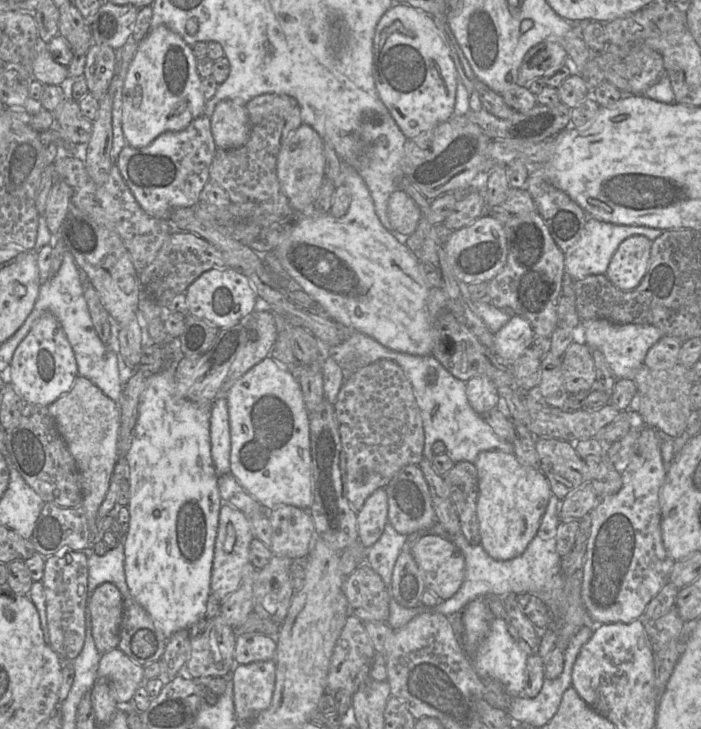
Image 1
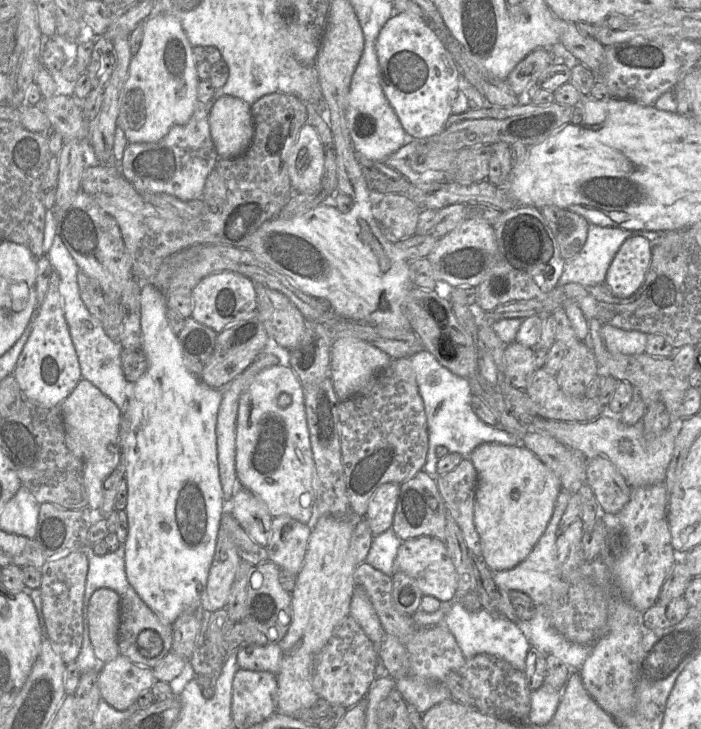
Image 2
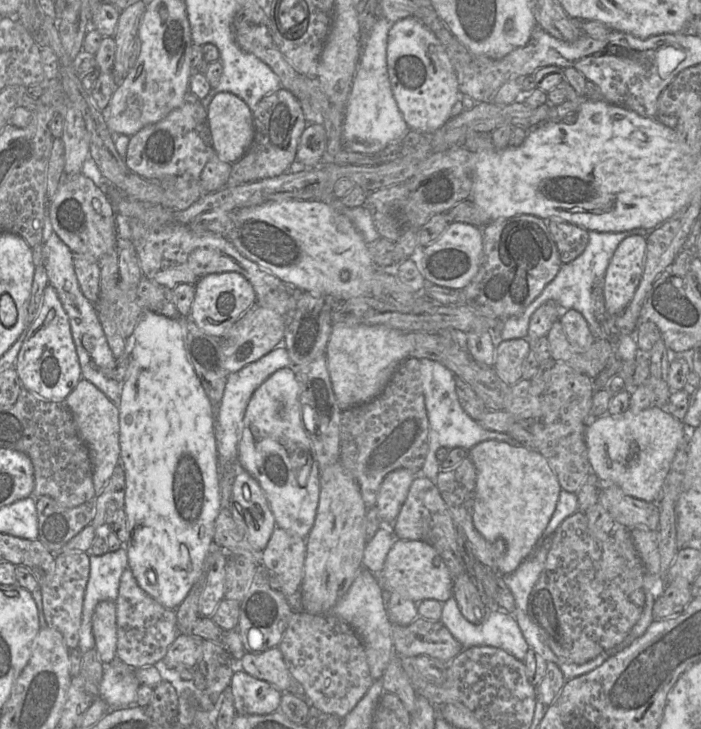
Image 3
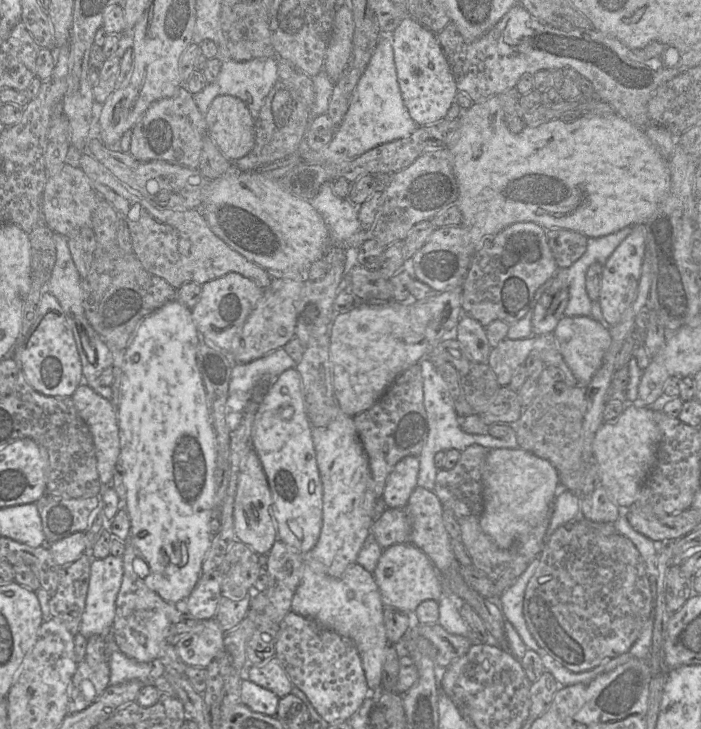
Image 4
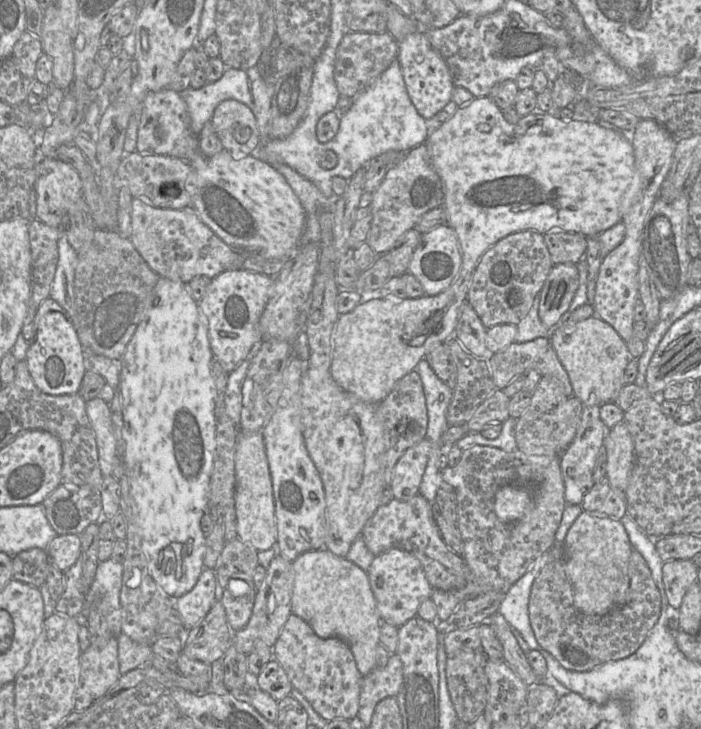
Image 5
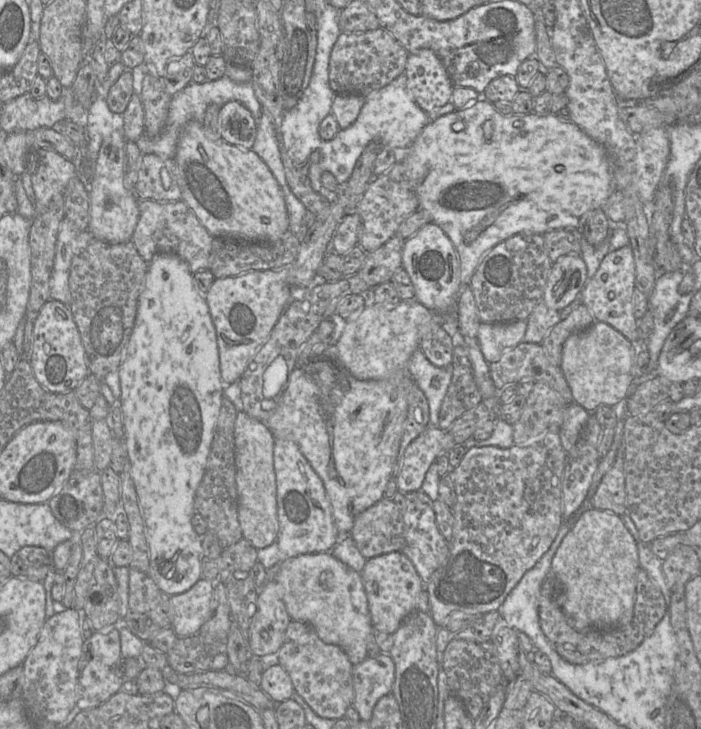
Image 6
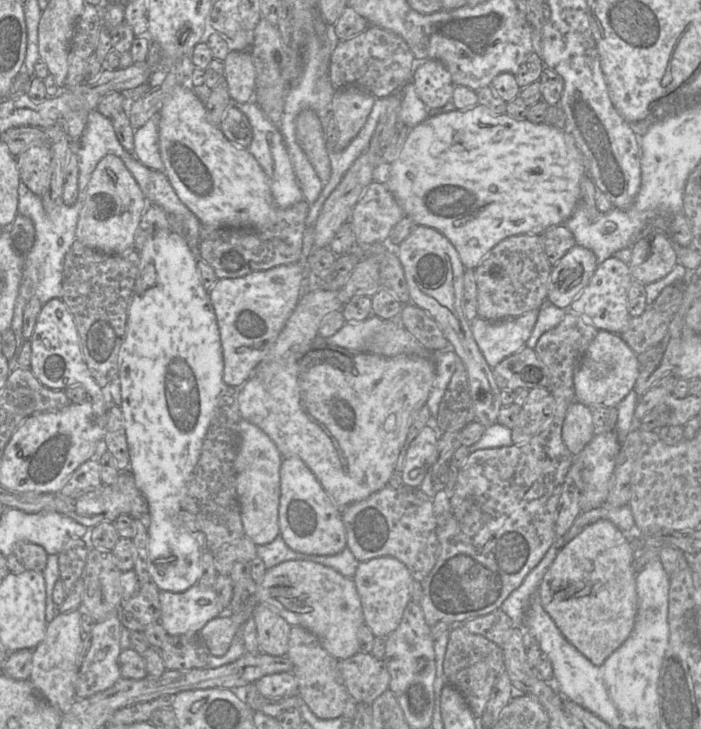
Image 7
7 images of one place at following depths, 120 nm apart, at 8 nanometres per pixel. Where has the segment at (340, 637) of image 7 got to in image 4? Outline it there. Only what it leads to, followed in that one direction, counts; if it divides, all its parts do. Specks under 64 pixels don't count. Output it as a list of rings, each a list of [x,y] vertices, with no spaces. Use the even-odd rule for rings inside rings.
[[[304,556],[302,577],[292,599],[291,611],[312,619],[322,627],[350,639],[354,643],[361,658],[370,693],[382,690],[381,682],[385,650],[390,644],[384,626],[384,605],[373,573],[368,572],[361,565],[354,563],[340,577],[332,577],[325,573],[324,567],[318,561],[309,561],[309,558]]]

